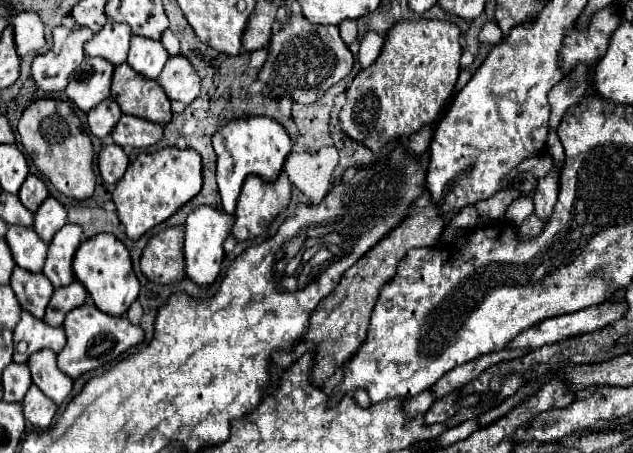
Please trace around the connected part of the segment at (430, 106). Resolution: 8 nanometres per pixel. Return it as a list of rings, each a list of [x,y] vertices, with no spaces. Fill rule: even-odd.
[[[420,18],[420,20],[400,20],[398,24],[394,24],[394,26],[388,30],[388,34],[386,34],[386,38],[384,38],[384,46],[382,46],[380,56],[378,56],[368,68],[362,68],[362,70],[356,74],[356,78],[352,80],[350,88],[346,90],[346,104],[344,104],[342,112],[340,112],[340,126],[342,126],[342,130],[344,130],[352,140],[362,142],[366,148],[370,148],[370,150],[376,152],[376,150],[380,150],[388,140],[394,140],[394,138],[398,138],[398,136],[408,136],[408,134],[420,130],[424,124],[436,122],[436,120],[440,118],[440,108],[444,106],[444,102],[452,96],[452,92],[454,92],[454,88],[456,88],[456,80],[458,80],[458,72],[460,72],[460,56],[462,56],[460,28],[458,28],[454,22],[450,22],[450,20],[424,20],[424,18]]]

